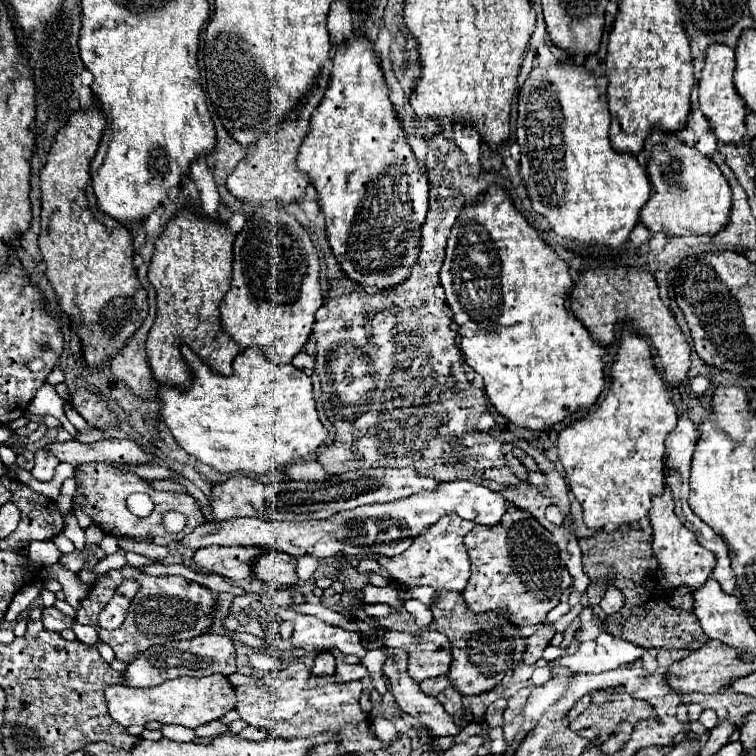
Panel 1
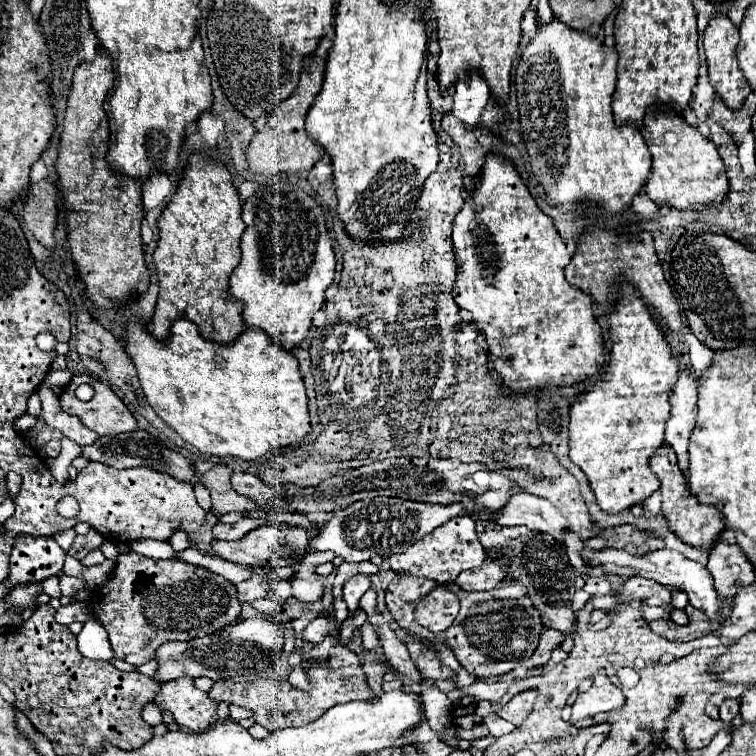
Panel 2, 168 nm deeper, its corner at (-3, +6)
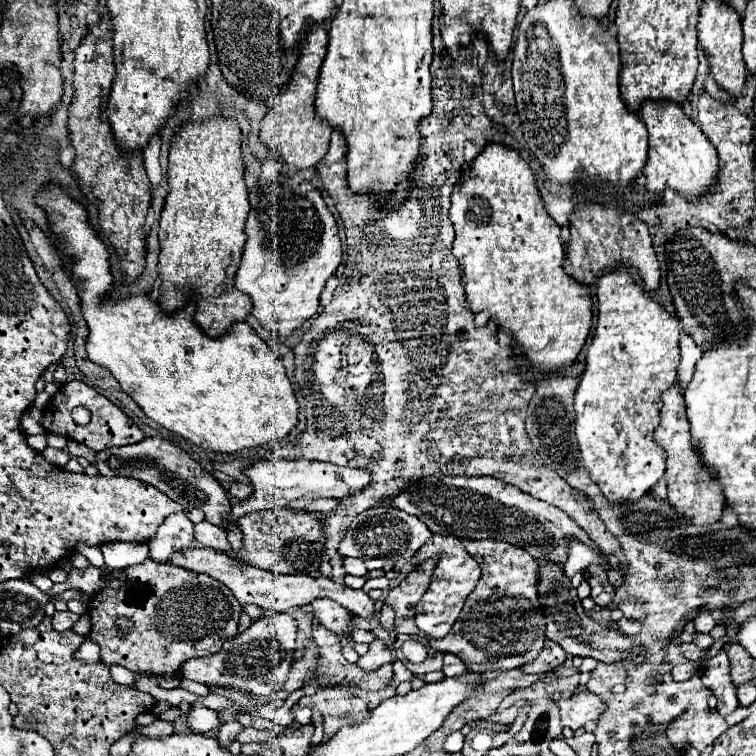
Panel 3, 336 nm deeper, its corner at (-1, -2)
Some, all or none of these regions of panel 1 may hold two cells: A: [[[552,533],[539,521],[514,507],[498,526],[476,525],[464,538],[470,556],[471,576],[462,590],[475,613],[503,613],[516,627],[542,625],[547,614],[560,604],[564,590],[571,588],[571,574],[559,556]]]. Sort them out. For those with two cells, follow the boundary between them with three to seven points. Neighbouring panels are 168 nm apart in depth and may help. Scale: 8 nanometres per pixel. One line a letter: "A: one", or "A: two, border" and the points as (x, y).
A: one

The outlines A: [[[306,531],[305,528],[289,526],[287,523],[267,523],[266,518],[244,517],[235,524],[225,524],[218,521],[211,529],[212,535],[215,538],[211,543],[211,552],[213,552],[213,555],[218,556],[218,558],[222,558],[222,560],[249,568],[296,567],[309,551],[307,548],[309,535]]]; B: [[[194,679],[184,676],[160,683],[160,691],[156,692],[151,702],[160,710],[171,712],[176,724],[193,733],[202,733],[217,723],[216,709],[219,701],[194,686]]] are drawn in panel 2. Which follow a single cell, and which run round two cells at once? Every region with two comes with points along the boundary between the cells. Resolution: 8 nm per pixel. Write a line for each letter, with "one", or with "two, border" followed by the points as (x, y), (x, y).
A: two, border (266, 523), (248, 531), (239, 539), (215, 539)
B: one

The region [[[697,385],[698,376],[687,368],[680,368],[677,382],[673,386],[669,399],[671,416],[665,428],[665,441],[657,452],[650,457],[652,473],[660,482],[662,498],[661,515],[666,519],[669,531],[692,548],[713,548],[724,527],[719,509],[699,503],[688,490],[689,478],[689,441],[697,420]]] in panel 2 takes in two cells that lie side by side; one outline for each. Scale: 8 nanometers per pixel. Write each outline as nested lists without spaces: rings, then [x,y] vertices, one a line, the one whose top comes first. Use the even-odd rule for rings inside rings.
[[[680,368],[677,382],[669,399],[671,416],[665,428],[665,442],[676,453],[680,471],[689,478],[689,441],[697,420],[698,376],[687,368]]]
[[[664,441],[661,448],[650,457],[649,465],[652,473],[658,477],[660,482],[659,491],[662,495],[660,514],[666,519],[669,531],[692,548],[713,548],[717,543],[717,538],[725,529],[723,517],[719,509],[700,504],[699,500],[688,490],[687,479],[680,471],[673,448],[669,447],[669,444]]]

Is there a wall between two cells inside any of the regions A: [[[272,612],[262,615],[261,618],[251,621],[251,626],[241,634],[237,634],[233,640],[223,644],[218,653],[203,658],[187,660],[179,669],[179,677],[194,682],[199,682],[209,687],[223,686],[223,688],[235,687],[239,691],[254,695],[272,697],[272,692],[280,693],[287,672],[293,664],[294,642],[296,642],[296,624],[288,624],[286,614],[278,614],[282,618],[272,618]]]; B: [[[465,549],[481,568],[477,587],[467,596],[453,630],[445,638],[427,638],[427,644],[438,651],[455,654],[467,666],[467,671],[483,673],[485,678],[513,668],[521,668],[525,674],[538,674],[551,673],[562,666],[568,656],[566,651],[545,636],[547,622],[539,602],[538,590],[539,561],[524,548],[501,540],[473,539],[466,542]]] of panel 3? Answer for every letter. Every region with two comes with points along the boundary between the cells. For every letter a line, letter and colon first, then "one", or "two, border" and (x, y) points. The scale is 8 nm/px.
A: one
B: two, border (546, 638), (541, 649), (533, 659), (520, 667)

